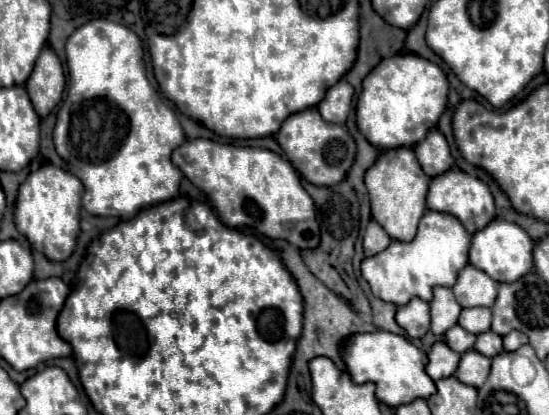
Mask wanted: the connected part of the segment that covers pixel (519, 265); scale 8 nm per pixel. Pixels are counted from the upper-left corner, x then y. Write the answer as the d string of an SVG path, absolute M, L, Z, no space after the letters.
M493 219L491 225L487 225L485 229L473 235L469 263L485 271L493 281L511 283L511 281L519 281L519 277L525 277L533 269L531 253L533 253L533 239L527 235L523 227L519 227L517 223Z

